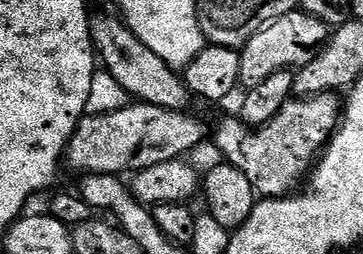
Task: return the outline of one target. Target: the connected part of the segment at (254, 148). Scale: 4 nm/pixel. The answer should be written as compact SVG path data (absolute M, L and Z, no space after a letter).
M335 93L318 94L313 98L293 97L278 116L255 128L236 116L222 119L216 126L216 146L224 153L223 161L238 168L261 199L289 197L305 181L314 156L327 146L340 121L342 102L336 98L339 97Z

